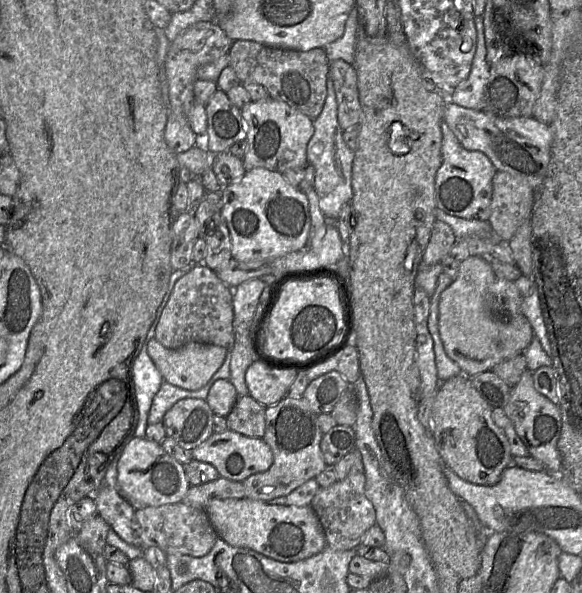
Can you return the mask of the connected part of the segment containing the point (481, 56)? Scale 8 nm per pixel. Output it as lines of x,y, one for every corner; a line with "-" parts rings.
483,16
475,17
476,51
470,73
462,80
449,96
457,105
474,110
484,110
484,88
490,76
490,64
487,61

